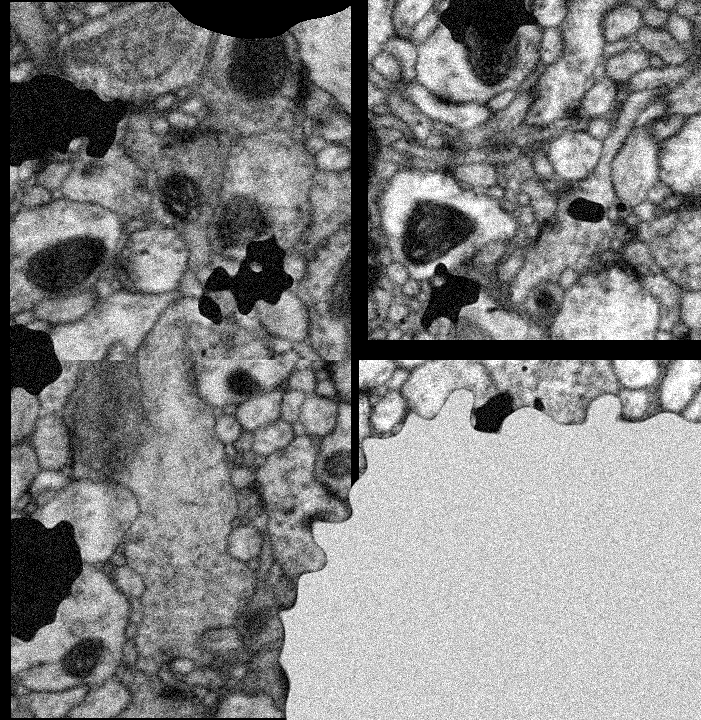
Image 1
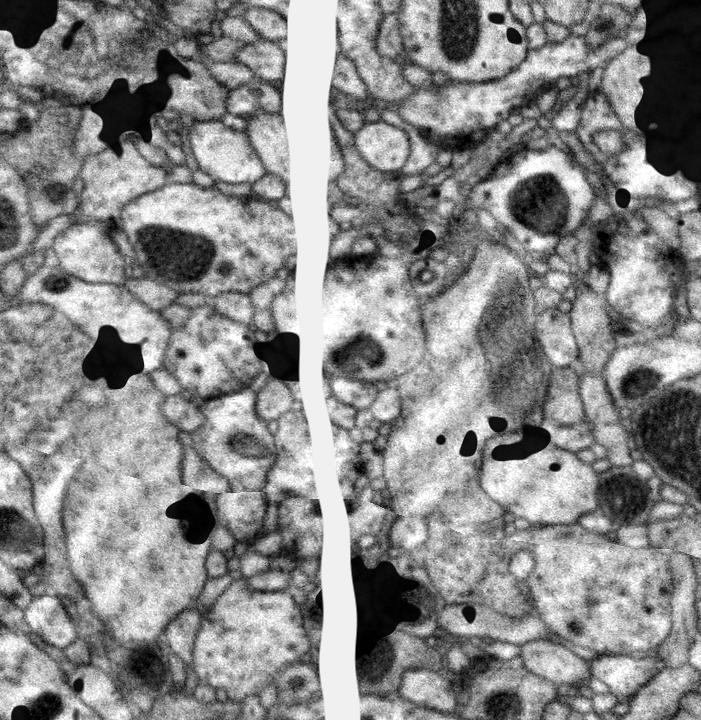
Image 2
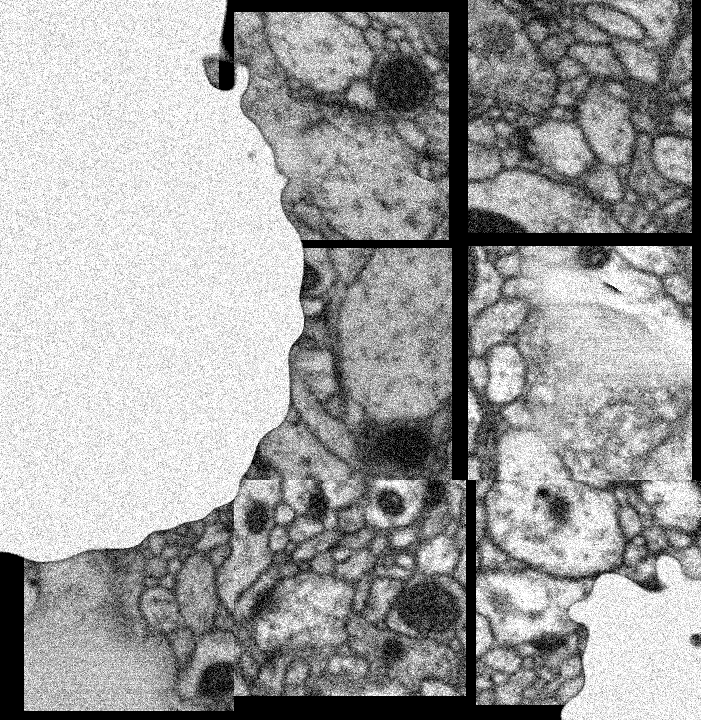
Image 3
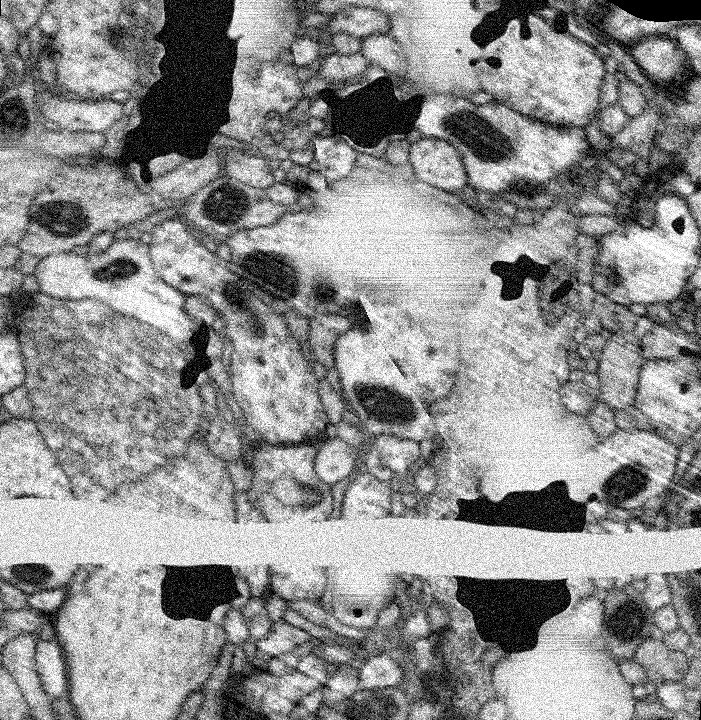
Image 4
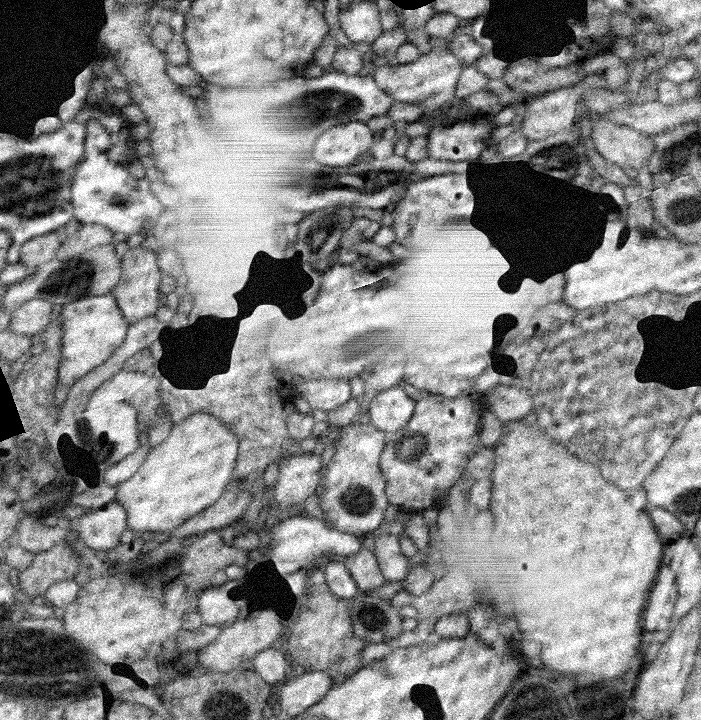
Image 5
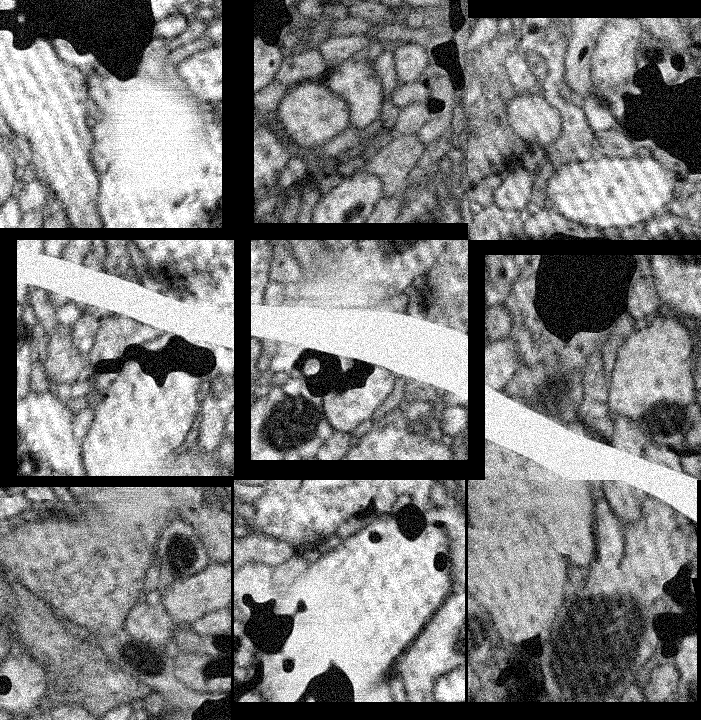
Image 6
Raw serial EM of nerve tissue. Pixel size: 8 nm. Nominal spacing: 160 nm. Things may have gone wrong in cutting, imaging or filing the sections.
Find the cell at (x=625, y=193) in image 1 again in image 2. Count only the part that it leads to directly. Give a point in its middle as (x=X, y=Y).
(x=269, y=134)

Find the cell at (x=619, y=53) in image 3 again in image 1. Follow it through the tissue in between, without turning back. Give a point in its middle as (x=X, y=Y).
(x=601, y=97)

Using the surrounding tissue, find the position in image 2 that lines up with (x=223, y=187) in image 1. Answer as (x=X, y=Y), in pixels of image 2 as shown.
(x=8, y=186)

